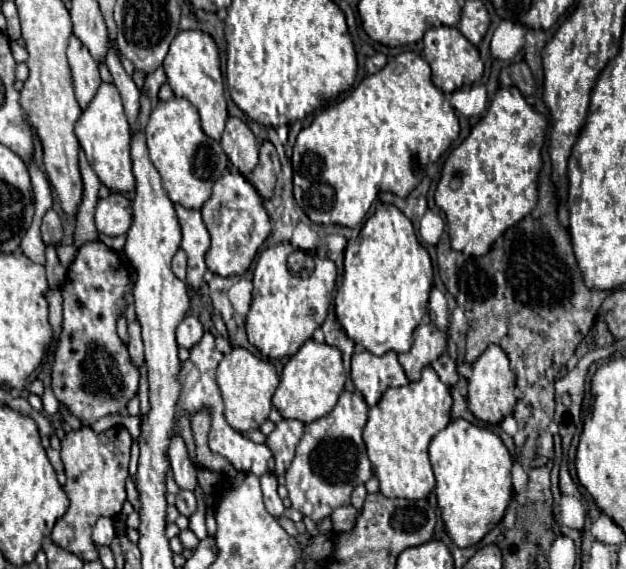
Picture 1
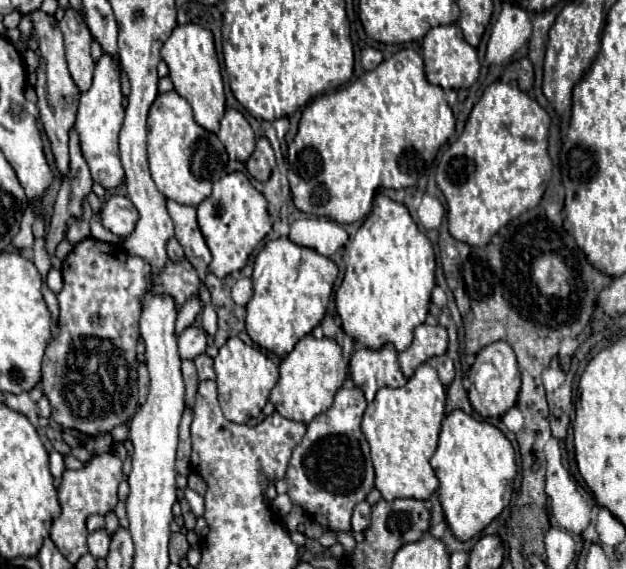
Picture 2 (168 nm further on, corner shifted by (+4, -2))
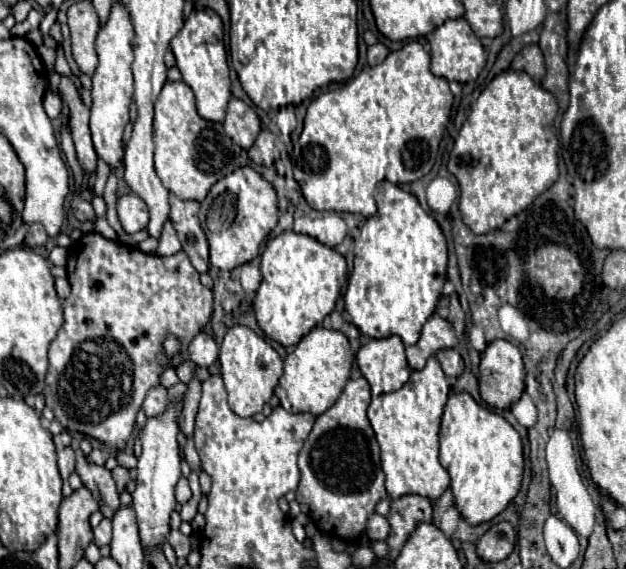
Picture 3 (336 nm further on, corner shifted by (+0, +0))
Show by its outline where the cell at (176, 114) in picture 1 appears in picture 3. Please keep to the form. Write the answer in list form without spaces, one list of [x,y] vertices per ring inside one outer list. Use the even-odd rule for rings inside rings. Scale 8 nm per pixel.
[[[167,81],[163,85],[163,91],[155,101],[153,141],[155,171],[163,187],[179,199],[203,201],[209,189],[225,177],[225,169],[231,159],[231,139],[223,133],[221,123],[211,123],[197,115],[195,95],[183,81]]]

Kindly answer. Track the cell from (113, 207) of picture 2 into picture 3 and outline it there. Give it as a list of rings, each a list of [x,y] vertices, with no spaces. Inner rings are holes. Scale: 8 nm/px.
[[[133,193],[119,197],[117,215],[119,215],[119,221],[127,233],[137,233],[137,231],[145,229],[147,221],[149,221],[147,205]]]

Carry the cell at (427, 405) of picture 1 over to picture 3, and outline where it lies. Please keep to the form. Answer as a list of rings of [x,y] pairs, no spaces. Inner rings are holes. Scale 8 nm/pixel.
[[[431,357],[421,371],[411,373],[411,379],[401,389],[379,395],[371,401],[367,417],[371,421],[375,437],[379,437],[381,469],[385,473],[385,487],[391,499],[399,499],[403,495],[437,499],[449,487],[449,473],[437,459],[439,425],[447,399],[447,377],[439,361]]]

